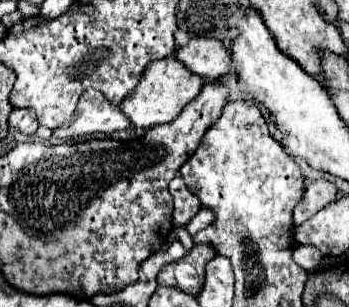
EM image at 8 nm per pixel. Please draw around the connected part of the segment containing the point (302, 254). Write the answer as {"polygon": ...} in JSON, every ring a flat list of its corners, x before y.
{"polygon":[[295,245,293,247,293,261,303,267,305,271,315,269,325,261,325,255,319,253,319,249,313,249,311,245]]}

